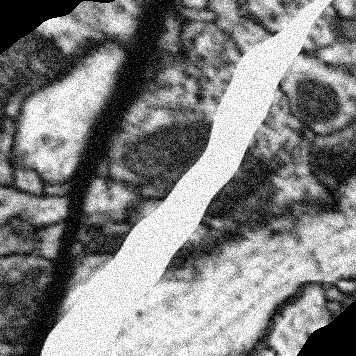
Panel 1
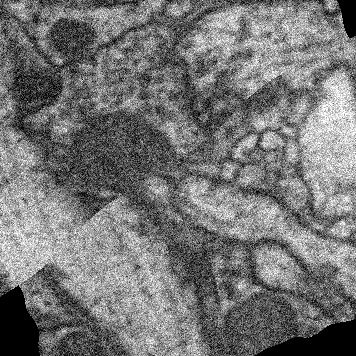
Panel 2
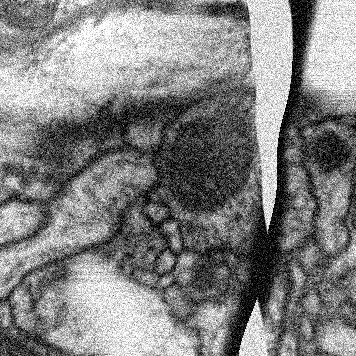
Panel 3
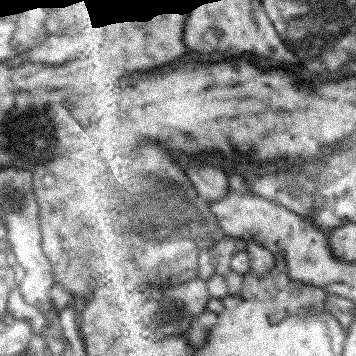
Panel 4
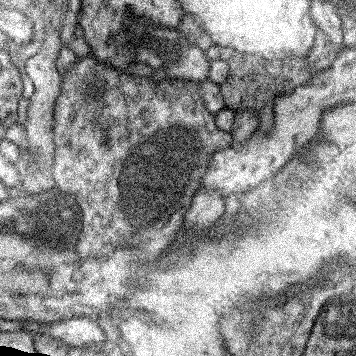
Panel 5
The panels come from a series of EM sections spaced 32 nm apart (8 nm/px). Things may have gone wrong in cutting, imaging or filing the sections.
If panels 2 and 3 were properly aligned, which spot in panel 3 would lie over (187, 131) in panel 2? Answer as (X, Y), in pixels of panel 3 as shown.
(211, 234)

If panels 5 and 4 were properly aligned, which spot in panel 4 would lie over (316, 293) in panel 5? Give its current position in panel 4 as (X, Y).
(284, 62)

